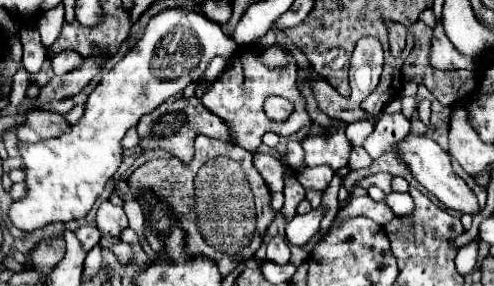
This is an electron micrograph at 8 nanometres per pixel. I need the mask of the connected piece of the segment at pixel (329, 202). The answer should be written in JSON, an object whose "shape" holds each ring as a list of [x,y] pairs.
{"shape":[[[334,176],[329,186],[323,191],[321,204],[324,207],[324,215],[320,223],[320,240],[329,231],[331,223],[339,210],[338,192],[342,185],[341,178]]]}

